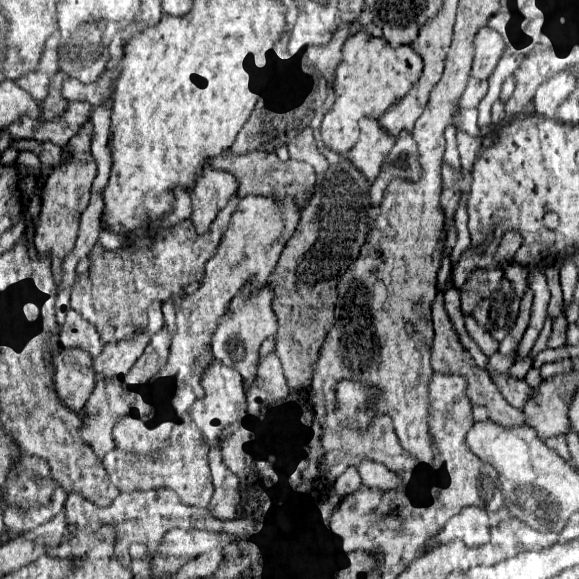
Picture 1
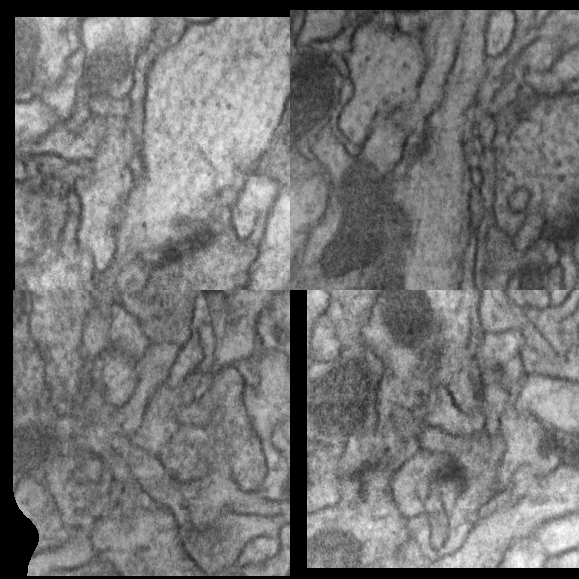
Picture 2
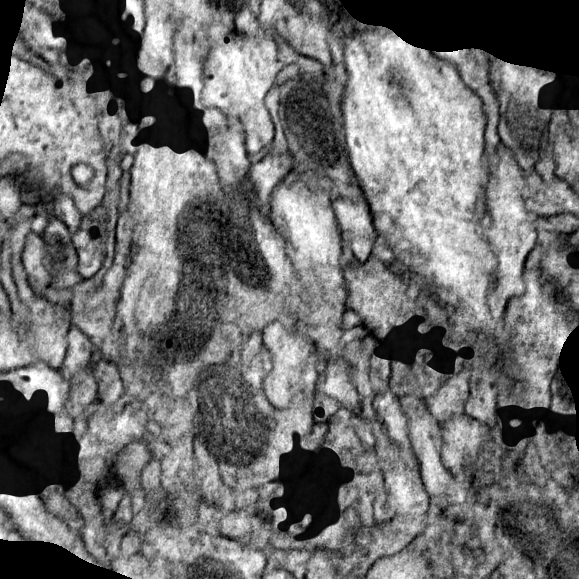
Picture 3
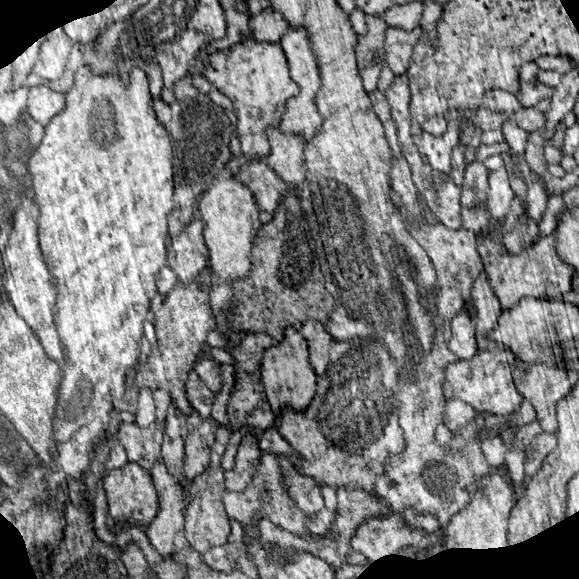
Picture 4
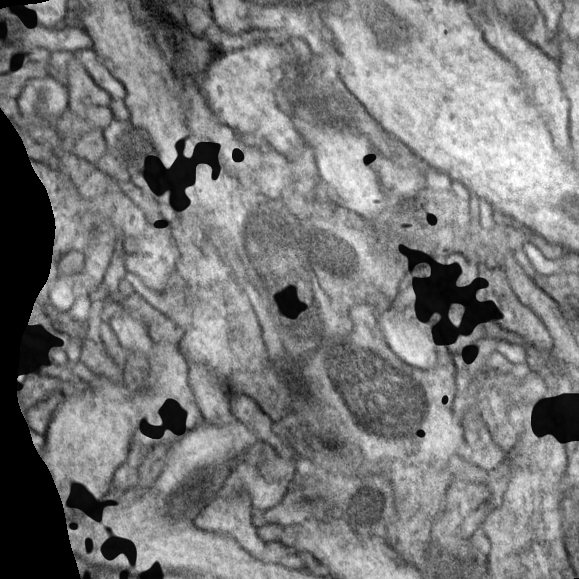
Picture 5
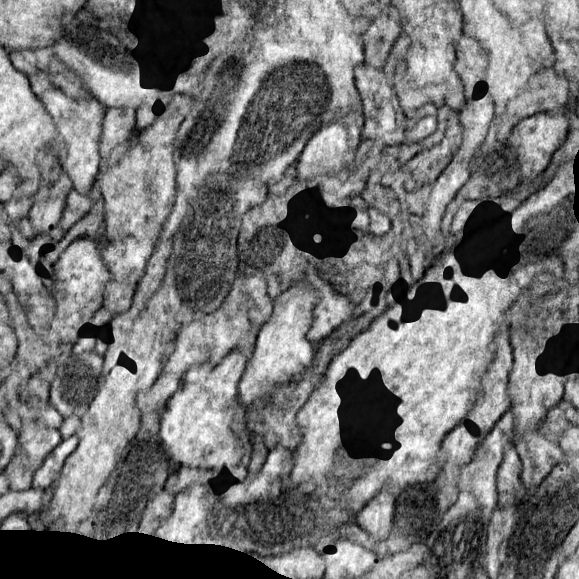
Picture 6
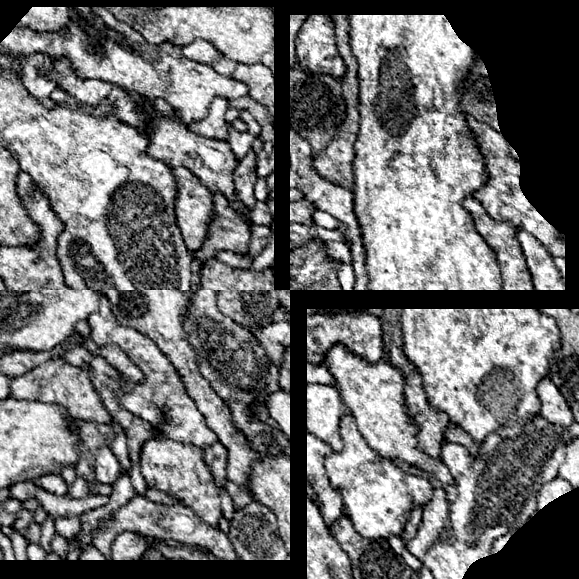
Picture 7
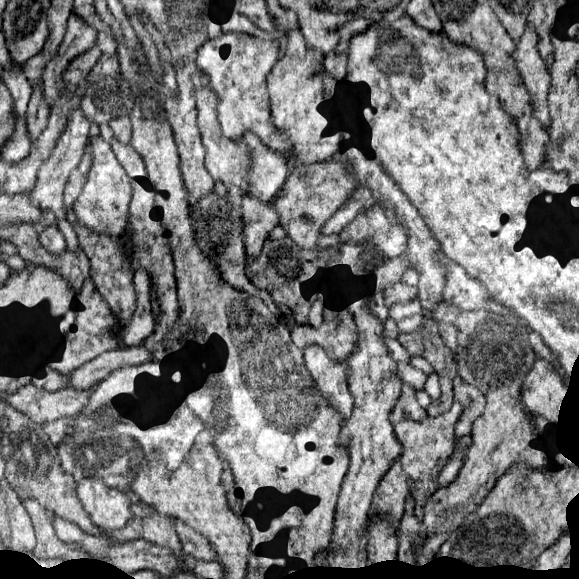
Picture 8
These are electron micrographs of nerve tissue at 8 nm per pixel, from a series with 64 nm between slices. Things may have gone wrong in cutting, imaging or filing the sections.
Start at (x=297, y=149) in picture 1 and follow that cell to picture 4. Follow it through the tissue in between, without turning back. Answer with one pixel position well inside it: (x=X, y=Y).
(x=268, y=188)

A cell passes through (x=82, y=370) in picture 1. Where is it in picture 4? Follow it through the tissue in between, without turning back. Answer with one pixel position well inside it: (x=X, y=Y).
(x=132, y=498)

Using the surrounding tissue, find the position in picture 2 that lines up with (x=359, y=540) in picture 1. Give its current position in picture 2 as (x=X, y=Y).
(x=422, y=504)

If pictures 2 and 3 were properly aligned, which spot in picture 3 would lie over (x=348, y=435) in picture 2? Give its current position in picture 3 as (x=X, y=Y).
(x=219, y=463)

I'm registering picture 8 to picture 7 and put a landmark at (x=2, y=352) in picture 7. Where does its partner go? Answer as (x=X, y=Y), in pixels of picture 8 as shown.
(x=68, y=402)

